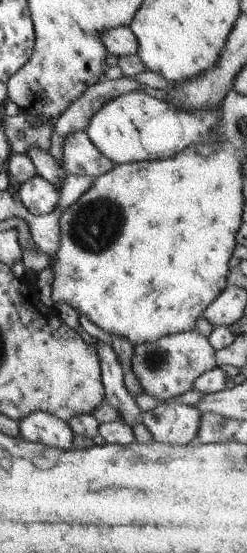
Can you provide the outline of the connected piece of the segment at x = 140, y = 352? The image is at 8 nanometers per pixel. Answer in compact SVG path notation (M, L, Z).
M195 330L169 334L154 342L135 344L132 347L133 355L128 368L137 378L143 393L159 402L177 398L191 390L191 384L195 382L195 378L216 367L215 350L207 342L207 337L201 336Z

